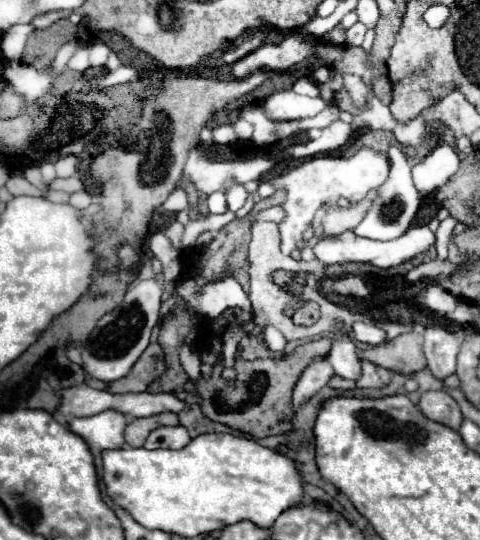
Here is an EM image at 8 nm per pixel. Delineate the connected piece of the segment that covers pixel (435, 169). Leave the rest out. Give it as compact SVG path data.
M440 144L422 162L414 164L412 176L422 198L436 192L458 170L458 154L454 148Z

